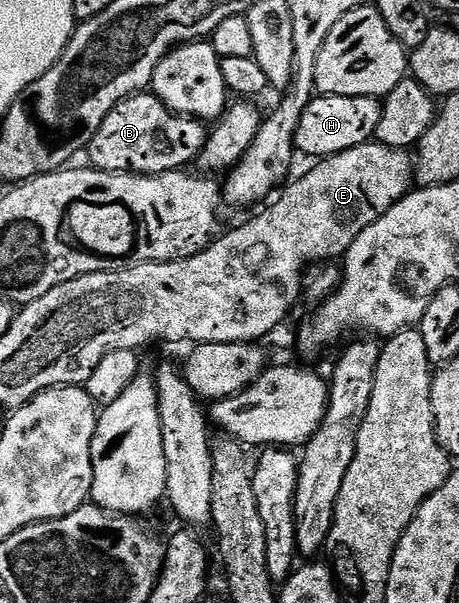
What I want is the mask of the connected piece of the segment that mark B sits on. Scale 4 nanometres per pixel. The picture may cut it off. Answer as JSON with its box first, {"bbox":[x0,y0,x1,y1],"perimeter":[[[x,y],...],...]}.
{"bbox":[86,92,209,174],"perimeter":[[[140,92],[127,98],[105,116],[101,128],[97,128],[97,136],[88,144],[86,157],[91,157],[90,165],[97,170],[117,172],[118,174],[164,174],[170,170],[182,170],[190,167],[198,159],[203,146],[209,137],[209,130],[202,121],[186,118],[184,114],[175,114],[156,94]]]}

